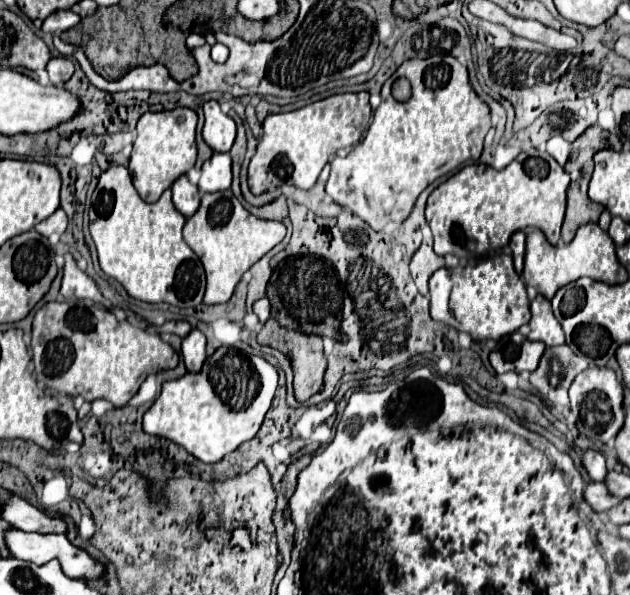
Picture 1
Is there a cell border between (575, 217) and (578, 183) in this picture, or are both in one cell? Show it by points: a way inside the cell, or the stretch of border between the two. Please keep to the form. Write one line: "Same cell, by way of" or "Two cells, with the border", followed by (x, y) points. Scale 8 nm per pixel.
Same cell, by way of (575, 192)

